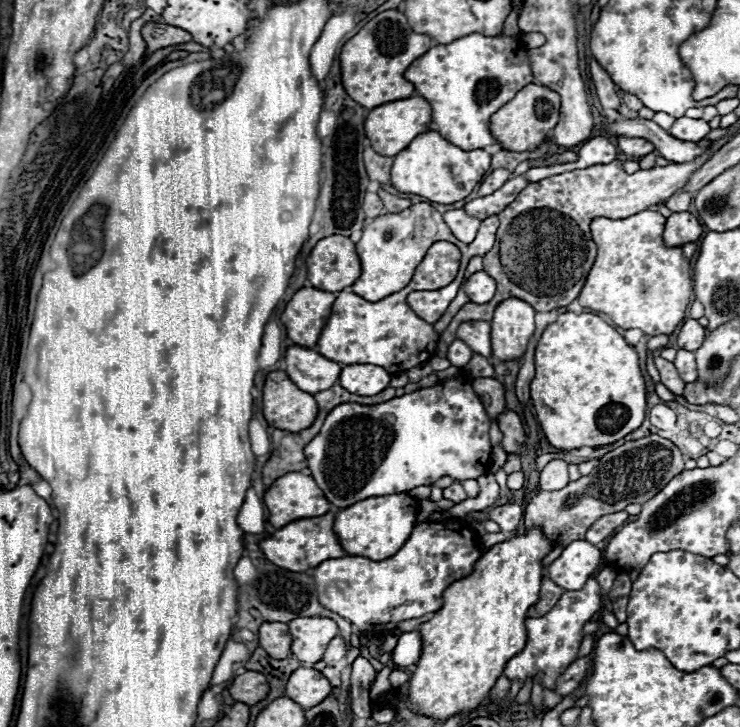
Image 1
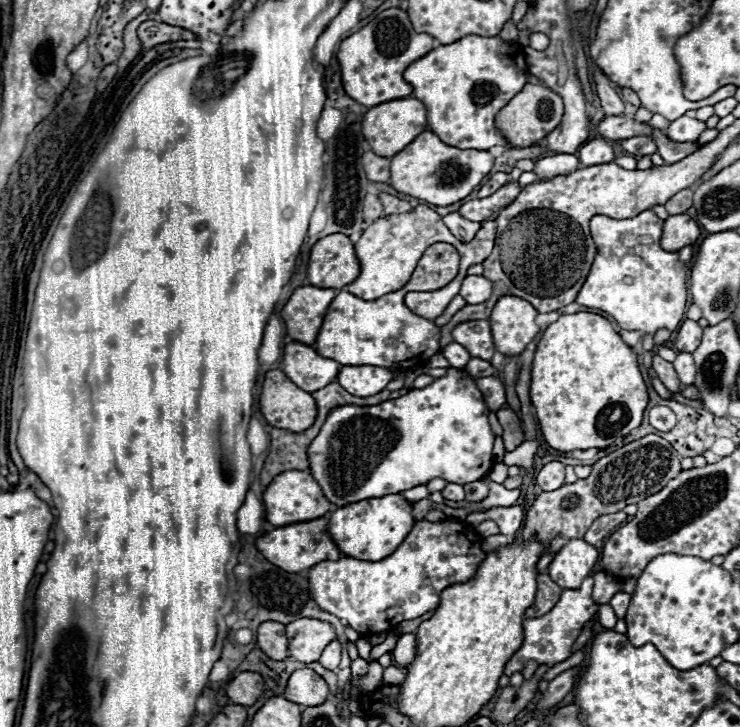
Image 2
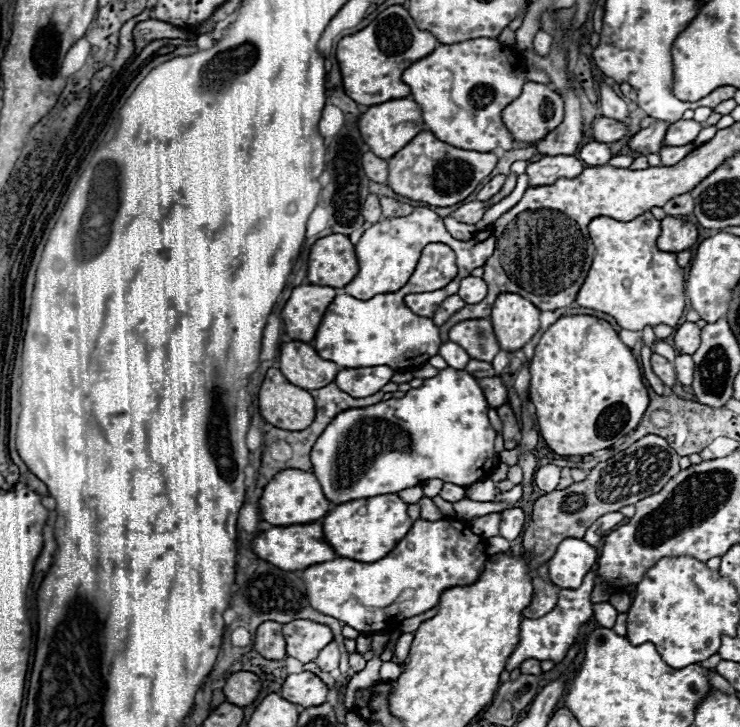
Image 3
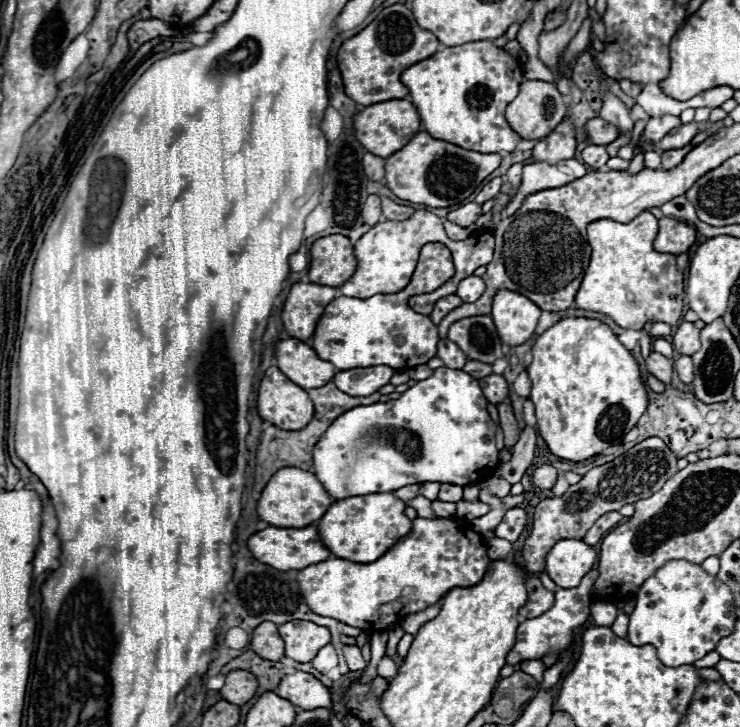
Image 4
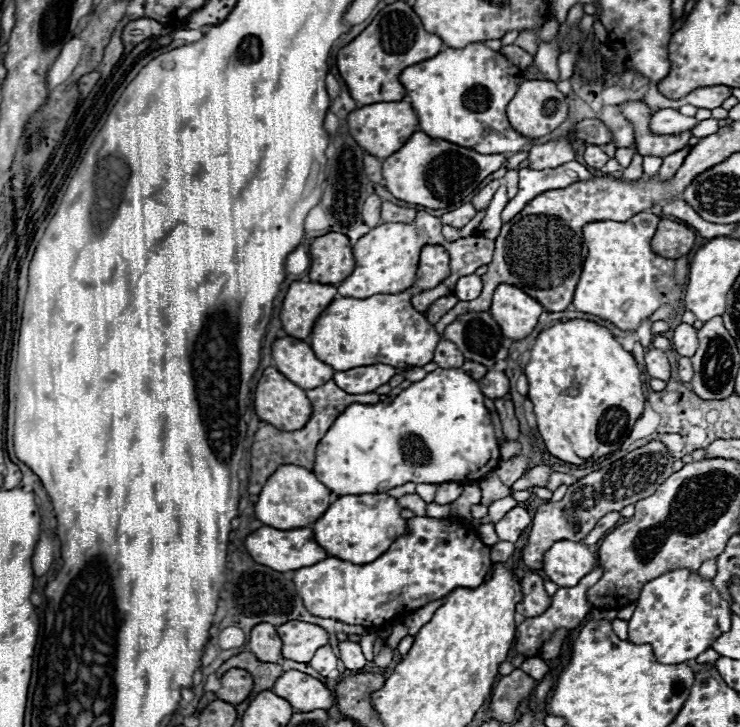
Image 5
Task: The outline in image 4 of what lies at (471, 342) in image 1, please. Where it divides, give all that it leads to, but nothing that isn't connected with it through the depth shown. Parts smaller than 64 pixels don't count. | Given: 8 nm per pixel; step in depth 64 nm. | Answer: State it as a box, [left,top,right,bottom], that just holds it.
[448,316,502,364]

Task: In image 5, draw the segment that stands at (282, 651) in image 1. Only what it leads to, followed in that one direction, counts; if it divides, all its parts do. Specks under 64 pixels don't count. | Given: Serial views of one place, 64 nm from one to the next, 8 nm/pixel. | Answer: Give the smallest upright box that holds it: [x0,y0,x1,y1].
[246,622,282,662]

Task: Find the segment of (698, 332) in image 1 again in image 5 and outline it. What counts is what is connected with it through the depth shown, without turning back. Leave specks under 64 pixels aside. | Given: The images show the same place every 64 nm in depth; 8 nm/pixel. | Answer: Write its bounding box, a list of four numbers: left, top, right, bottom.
[672,324,698,356]

